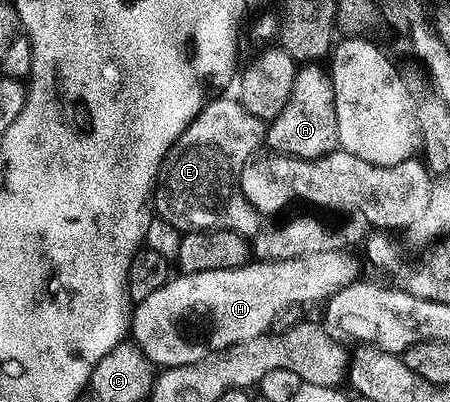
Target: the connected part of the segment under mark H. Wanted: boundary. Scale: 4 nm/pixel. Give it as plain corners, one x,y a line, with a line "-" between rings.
345,251
308,254
307,257
288,258
287,261
262,261
255,259
228,270
204,270
175,275
160,290
133,305
128,320
128,336
138,351
151,365
159,369
188,366
206,352
224,350
233,344
248,342
271,331
273,320
288,307
306,306
329,299
344,286
355,283
354,264

